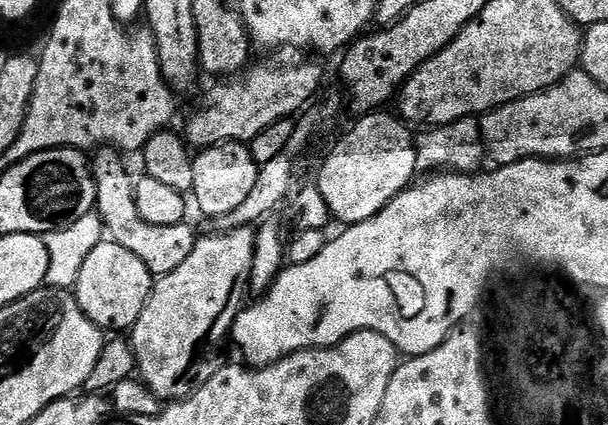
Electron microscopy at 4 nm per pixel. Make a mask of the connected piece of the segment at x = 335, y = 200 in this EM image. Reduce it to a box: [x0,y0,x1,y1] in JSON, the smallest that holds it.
[316,113,417,225]

